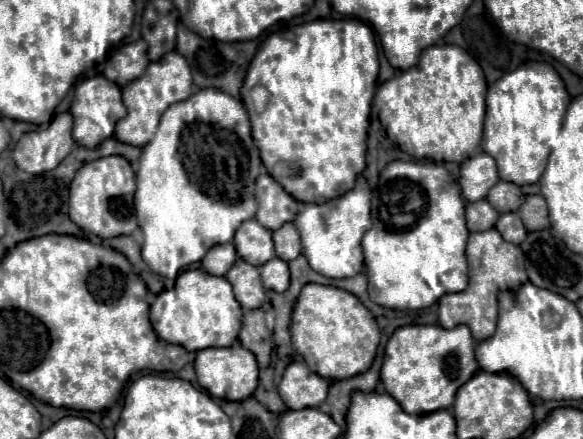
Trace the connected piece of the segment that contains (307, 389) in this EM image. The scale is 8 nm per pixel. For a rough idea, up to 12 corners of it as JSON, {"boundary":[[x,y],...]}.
{"boundary":[[291,362],[279,382],[287,408],[315,408],[329,382]]}

